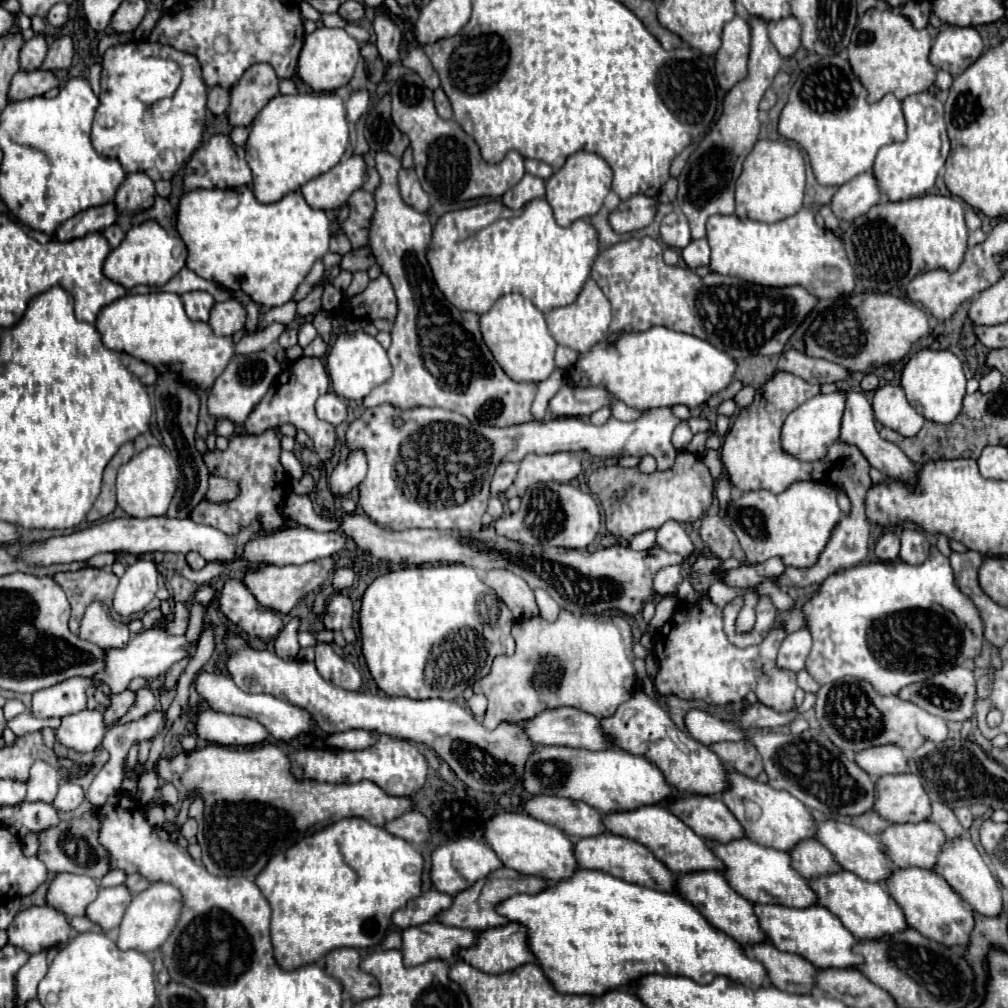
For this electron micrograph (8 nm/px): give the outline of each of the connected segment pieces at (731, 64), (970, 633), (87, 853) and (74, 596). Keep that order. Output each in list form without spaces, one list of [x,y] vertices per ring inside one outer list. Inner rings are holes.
[[[736,16],[724,26],[722,46],[716,52],[716,78],[722,90],[730,90],[746,76],[750,52],[750,26],[744,18]]]
[[[932,546],[930,556],[920,566],[904,562],[868,562],[846,570],[840,570],[822,582],[818,594],[804,604],[804,622],[812,634],[812,650],[806,660],[808,674],[818,684],[834,684],[846,676],[868,680],[880,694],[898,694],[904,686],[932,678],[934,674],[962,666],[980,654],[982,648],[982,624],[974,620],[970,628],[956,620],[956,610],[972,610],[972,602],[954,584],[954,574],[946,556]]]
[[[86,812],[82,814],[82,818],[72,818],[68,822],[60,822],[52,828],[46,828],[38,834],[38,840],[40,846],[36,856],[46,864],[50,874],[72,872],[100,880],[110,870],[106,850],[98,844],[98,818],[94,812]]]
[[[84,568],[78,572],[58,572],[54,580],[64,588],[68,602],[72,606],[70,630],[76,634],[84,610],[100,600],[112,608],[114,590],[118,586],[118,576],[108,568]]]

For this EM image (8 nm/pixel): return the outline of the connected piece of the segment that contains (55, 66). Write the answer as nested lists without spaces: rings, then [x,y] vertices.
[[[70,36],[56,38],[48,48],[48,56],[42,68],[44,70],[68,70],[72,64],[72,56],[74,56],[74,48],[72,48]]]

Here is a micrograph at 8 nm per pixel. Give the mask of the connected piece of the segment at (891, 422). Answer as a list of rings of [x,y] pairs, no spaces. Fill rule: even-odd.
[[[888,384],[878,388],[872,406],[876,420],[902,436],[916,436],[924,426],[924,416],[906,400],[902,386]]]

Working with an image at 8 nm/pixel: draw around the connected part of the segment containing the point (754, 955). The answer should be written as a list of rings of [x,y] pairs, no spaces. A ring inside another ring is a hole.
[[[770,942],[746,946],[744,954],[748,958],[764,964],[764,968],[768,972],[768,980],[772,982],[772,986],[776,986],[784,992],[806,994],[814,988],[816,966],[812,966],[802,956],[780,952]]]

